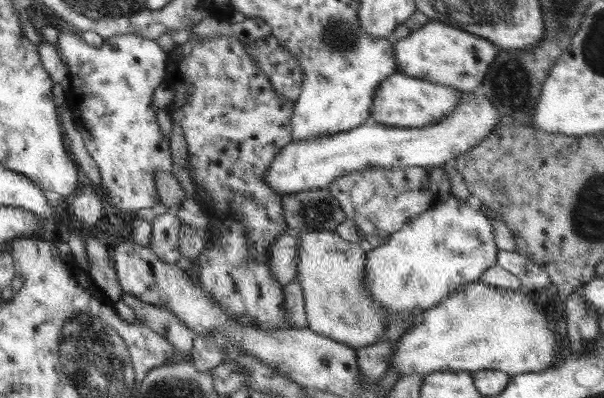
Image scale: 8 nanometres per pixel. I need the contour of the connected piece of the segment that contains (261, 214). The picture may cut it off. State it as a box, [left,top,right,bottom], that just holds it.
[164,36,295,330]

